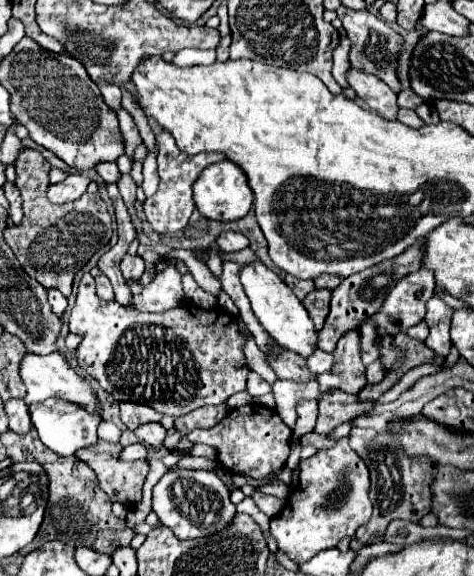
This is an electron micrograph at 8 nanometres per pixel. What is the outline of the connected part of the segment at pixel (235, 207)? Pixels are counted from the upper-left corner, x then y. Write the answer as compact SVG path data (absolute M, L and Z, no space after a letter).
M228 159L206 167L204 173L200 173L200 177L194 183L194 203L198 211L208 219L218 219L218 221L242 219L250 211L254 201L254 193L246 179L248 177L244 175L244 171Z

